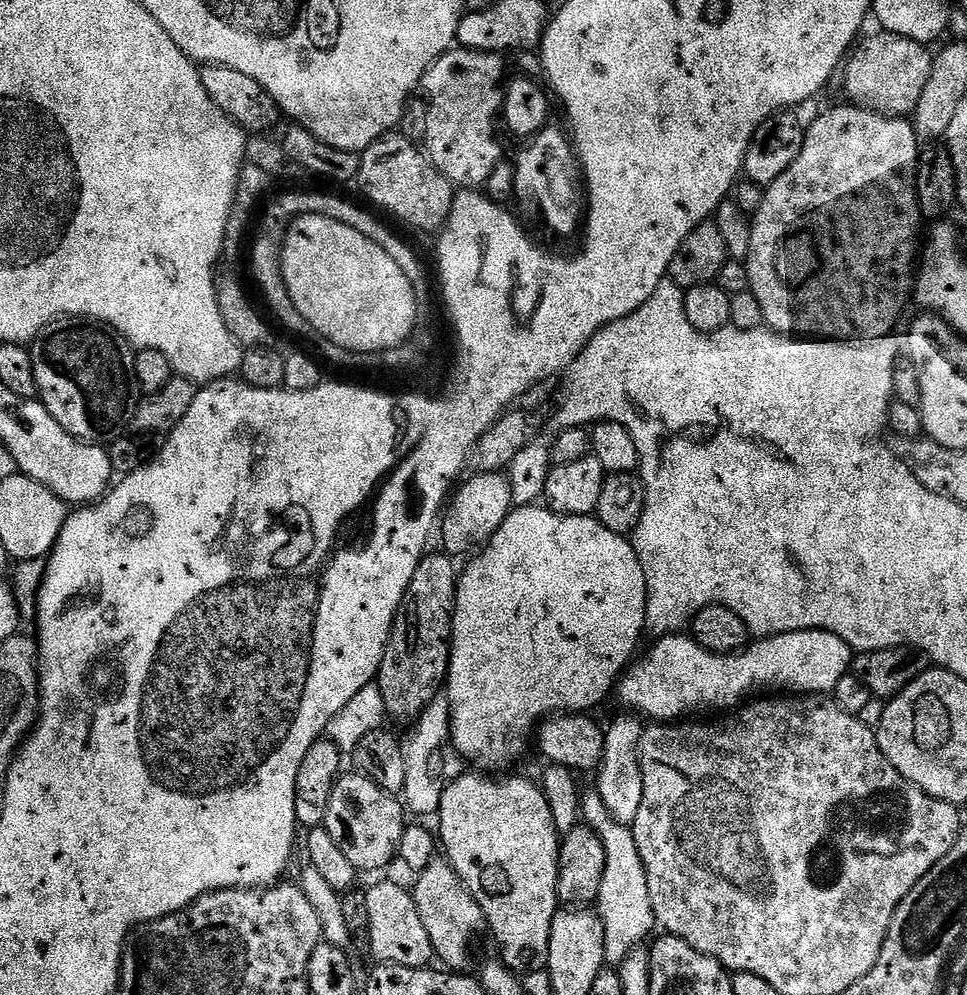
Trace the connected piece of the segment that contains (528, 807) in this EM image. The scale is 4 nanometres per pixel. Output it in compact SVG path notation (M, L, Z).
M480 774L484 776L459 776L457 775L453 779L452 783L447 785L444 790L444 797L440 799L440 807L438 809L438 817L440 816L440 830L438 829L439 839L442 841L442 848L448 851L448 856L446 856L447 863L451 864L452 869L460 876L460 881L463 882L470 891L472 891L472 896L478 902L478 906L482 906L484 911L484 917L488 919L488 927L490 929L491 935L496 935L500 939L500 944L504 947L504 956L502 955L503 963L507 964L513 972L517 974L527 974L531 972L543 972L547 969L548 966L548 944L552 940L552 923L556 917L558 911L558 897L560 895L560 845L562 843L562 836L559 831L556 829L556 824L554 820L554 814L551 812L550 802L547 801L547 798L544 794L544 789L539 783L531 784L528 780L500 780L504 778L493 778L488 774Z

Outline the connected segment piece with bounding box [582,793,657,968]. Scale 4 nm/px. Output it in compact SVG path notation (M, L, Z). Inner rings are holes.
M585 793L582 798L582 816L589 827L596 829L606 850L606 874L603 875L596 912L604 924L605 963L618 968L633 949L641 947L646 942L644 940L656 930L649 878L631 827L617 822L613 811L609 810L602 797Z

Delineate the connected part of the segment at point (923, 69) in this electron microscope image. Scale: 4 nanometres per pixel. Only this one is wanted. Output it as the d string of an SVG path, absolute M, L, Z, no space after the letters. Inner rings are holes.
M883 30L877 33L877 36L870 37L864 45L861 43L847 57L842 72L844 88L855 107L882 112L893 118L907 117L915 113L922 98L922 90L926 90L926 82L930 82L934 67L933 53L928 53L929 49L917 40L895 36L893 32Z

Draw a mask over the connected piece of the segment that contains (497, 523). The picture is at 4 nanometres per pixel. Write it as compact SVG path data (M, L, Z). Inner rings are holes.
M481 471L479 475L470 477L461 488L459 485L455 489L442 516L442 528L444 524L443 551L456 558L460 558L463 552L468 552L471 548L479 549L481 545L491 540L502 526L508 513L514 508L512 482L507 475L501 474L499 471Z

